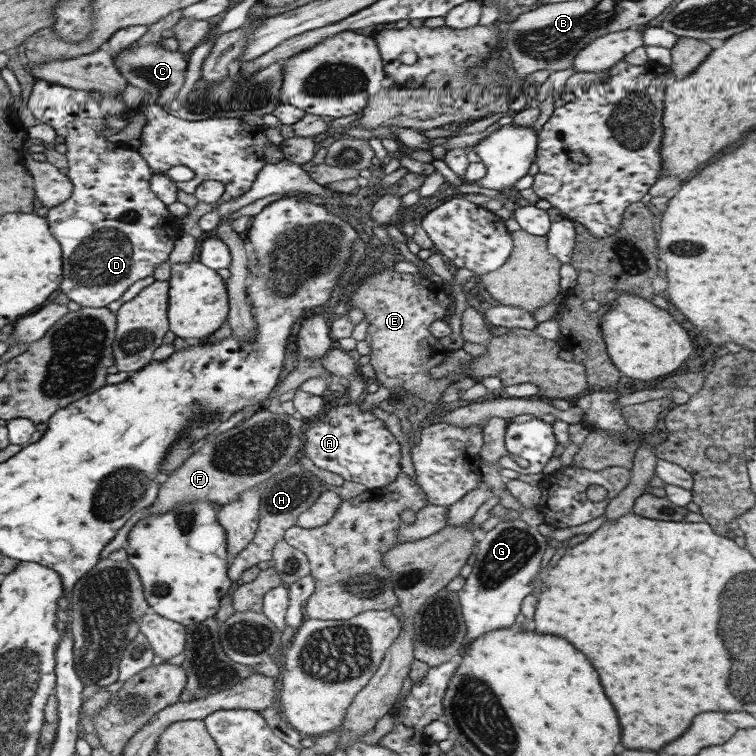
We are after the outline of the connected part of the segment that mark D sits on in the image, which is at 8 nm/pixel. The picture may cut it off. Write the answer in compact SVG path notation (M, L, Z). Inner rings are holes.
M35 80L26 106L35 120L49 124L57 136L65 138L67 148L67 173L73 188L69 198L62 204L48 209L45 222L49 233L60 245L62 280L57 293L64 293L69 300L81 307L103 308L120 298L125 290L141 278L153 275L159 264L163 264L177 241L180 224L165 224L169 212L153 192L149 190L152 172L136 150L129 150L124 143L105 141L101 130L105 127L105 116L121 116L130 112L123 103L121 93L82 91L64 85L51 84L47 80Z

